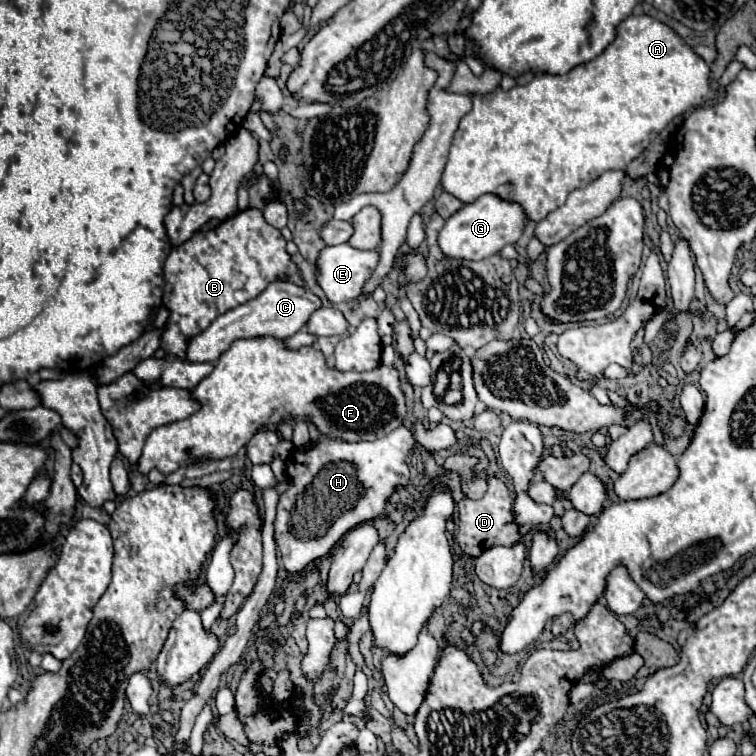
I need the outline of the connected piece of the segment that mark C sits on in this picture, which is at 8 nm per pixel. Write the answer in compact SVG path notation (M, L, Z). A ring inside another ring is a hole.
M274 280L266 286L266 290L248 300L246 304L240 304L224 314L220 314L204 332L192 336L188 340L186 348L186 362L216 362L228 346L240 338L258 338L258 336L274 336L274 338L288 338L294 336L298 330L306 326L312 312L322 308L322 298L318 298L308 288L302 288L294 282L280 282Z

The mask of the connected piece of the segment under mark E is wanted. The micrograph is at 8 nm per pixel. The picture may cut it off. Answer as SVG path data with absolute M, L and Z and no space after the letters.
M350 244L328 246L320 252L320 258L318 258L318 284L326 292L326 298L334 304L358 298L362 294L364 284L370 280L378 260L380 260L378 250L358 250L358 248L352 248Z

